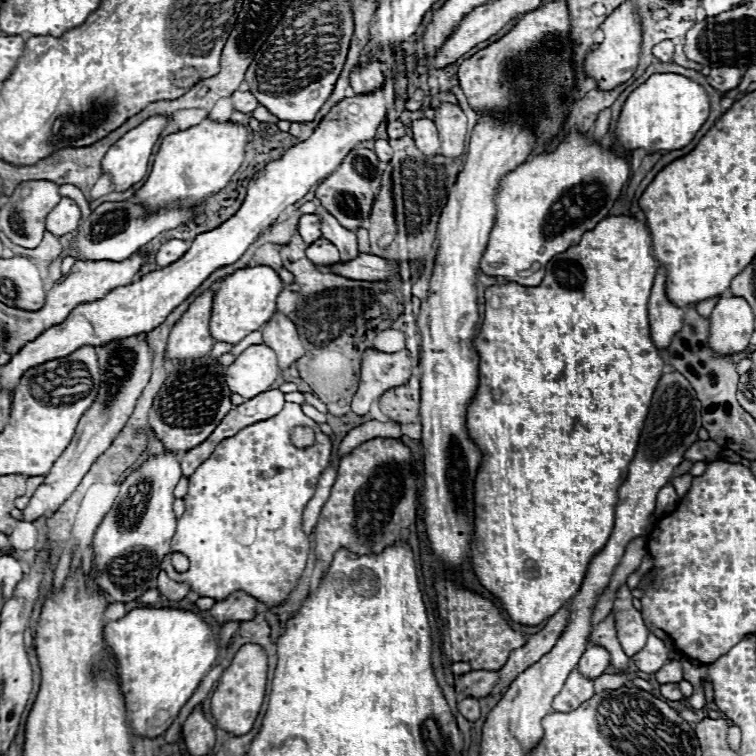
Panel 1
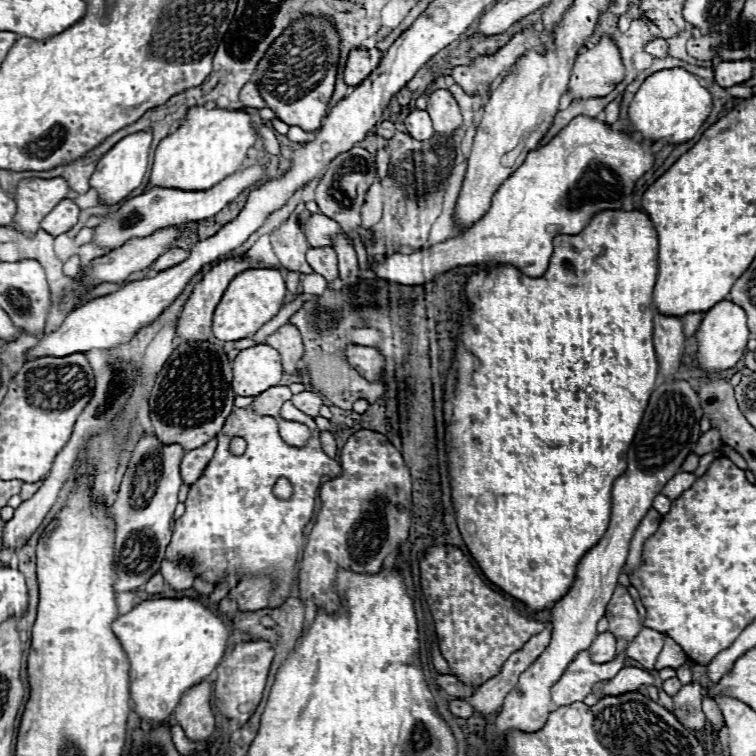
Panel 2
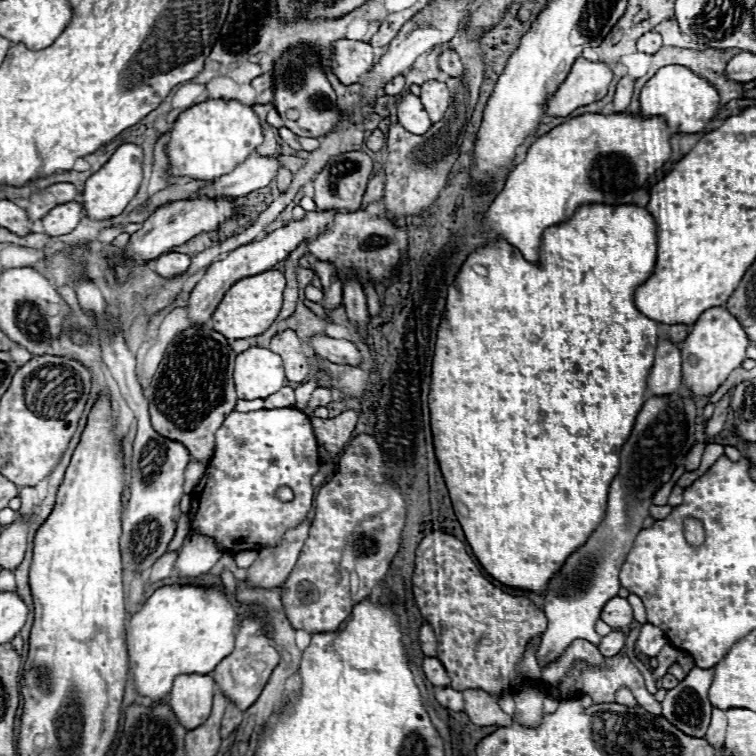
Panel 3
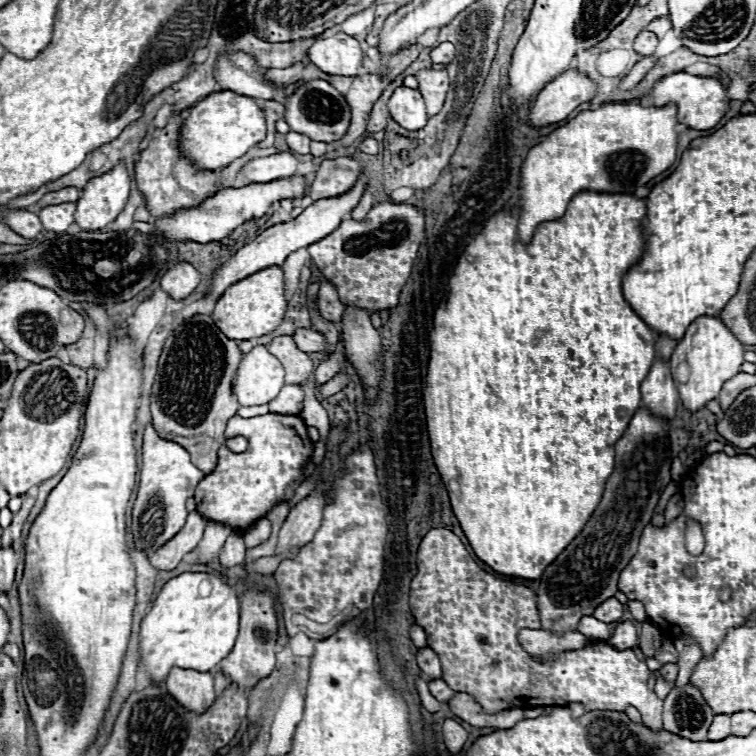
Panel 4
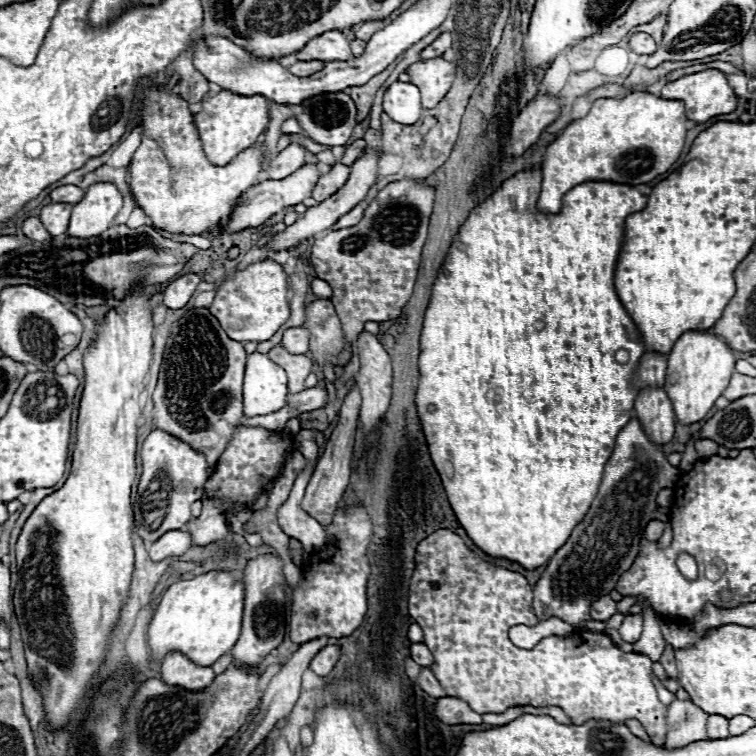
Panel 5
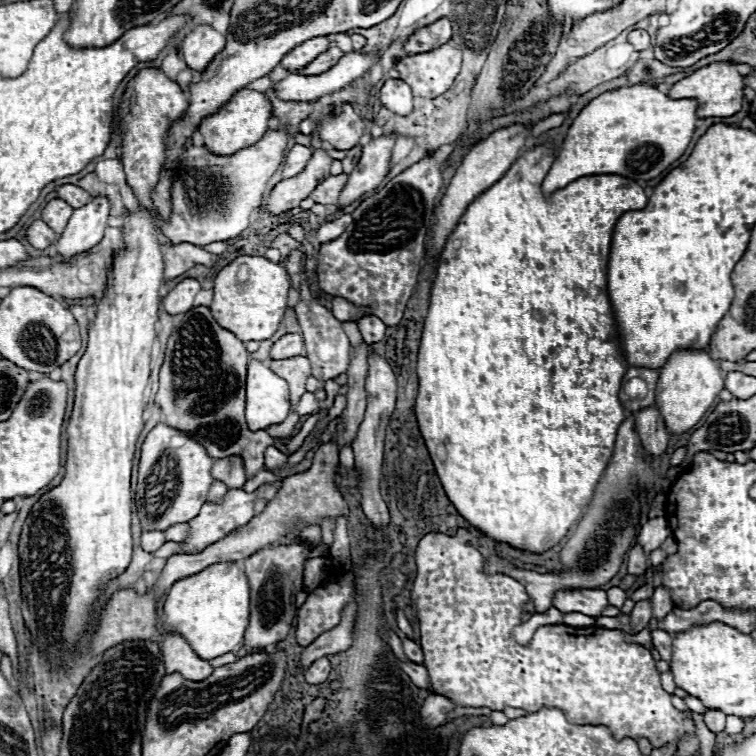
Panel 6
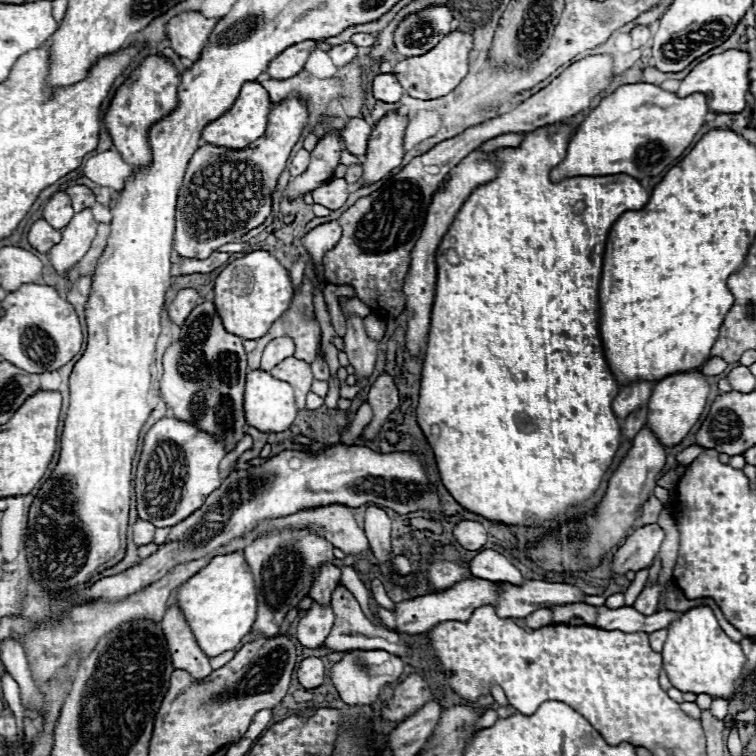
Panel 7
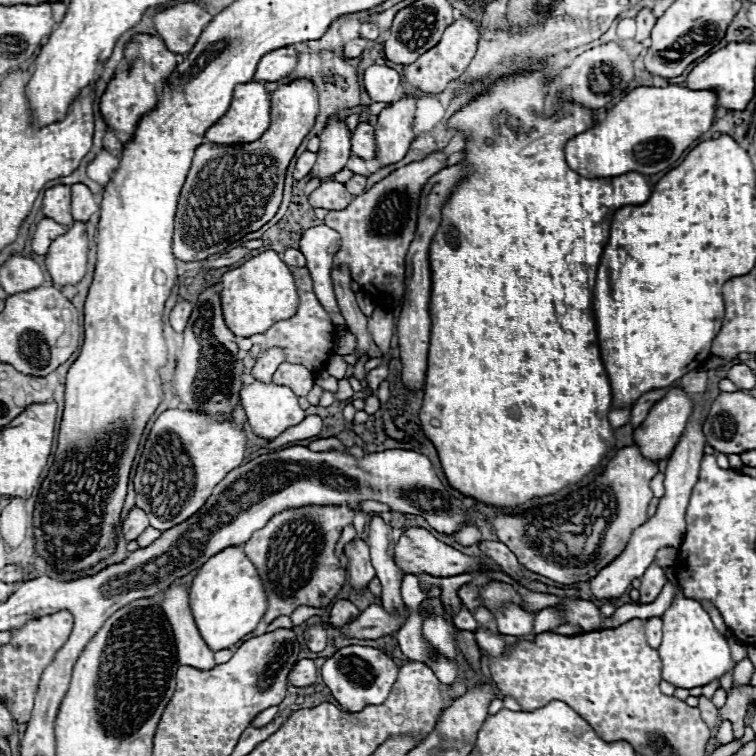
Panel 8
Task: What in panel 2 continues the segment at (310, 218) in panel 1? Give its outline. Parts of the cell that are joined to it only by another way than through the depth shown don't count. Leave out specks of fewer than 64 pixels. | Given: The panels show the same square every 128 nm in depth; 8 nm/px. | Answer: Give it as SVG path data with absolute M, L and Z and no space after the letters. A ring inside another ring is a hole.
M312 214L304 224L304 234L312 248L326 246L326 244L332 246L332 236L338 232L340 232L340 226L324 214Z

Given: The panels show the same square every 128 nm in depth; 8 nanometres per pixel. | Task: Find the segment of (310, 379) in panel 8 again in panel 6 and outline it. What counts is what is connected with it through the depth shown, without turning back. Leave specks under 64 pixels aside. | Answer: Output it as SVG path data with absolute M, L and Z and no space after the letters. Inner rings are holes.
M294 356L286 360L268 360L270 370L282 376L290 384L290 400L296 404L306 392L306 378L310 376L310 362L304 356ZM290 414L284 422L280 422L278 426L270 426L268 432L272 438L292 438L292 430L298 424L298 414Z

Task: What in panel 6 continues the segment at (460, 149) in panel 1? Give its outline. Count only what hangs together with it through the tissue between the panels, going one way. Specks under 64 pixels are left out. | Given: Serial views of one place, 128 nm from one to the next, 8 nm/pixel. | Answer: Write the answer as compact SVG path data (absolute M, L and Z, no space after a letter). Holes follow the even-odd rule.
M444 44L432 52L416 54L416 56L408 56L408 58L400 60L396 64L396 70L400 72L400 80L404 80L406 84L412 86L414 96L432 100L432 98L438 98L440 94L444 94L454 84L454 78L460 72L460 64L462 64L462 50L458 46Z

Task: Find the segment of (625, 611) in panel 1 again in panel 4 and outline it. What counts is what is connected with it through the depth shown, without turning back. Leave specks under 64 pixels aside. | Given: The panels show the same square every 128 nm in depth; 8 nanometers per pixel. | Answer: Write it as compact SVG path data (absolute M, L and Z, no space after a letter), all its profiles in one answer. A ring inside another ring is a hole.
M610 598L606 602L602 602L596 610L594 610L594 618L610 624L610 622L618 622L624 614L624 604L620 604L616 598Z

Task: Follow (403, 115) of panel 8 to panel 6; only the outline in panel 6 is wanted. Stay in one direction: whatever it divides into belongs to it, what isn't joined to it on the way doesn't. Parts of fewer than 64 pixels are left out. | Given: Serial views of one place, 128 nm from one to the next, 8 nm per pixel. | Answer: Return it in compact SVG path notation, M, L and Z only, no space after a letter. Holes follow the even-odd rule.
M390 134L390 136L372 138L370 144L366 144L362 148L362 156L360 156L356 168L348 176L348 182L336 202L336 210L350 206L358 198L362 198L366 192L374 190L386 178L394 142L396 142L396 138Z

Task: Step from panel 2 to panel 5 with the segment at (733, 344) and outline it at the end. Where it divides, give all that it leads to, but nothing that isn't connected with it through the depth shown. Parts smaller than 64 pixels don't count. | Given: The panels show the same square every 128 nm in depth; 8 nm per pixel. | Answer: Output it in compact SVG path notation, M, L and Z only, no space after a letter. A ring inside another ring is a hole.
M690 330L678 338L678 342L668 354L664 388L674 404L676 418L682 424L698 422L708 414L718 396L722 396L722 392L726 390L726 384L734 374L736 360L738 358L734 350L726 344L726 340L722 340L718 334L710 330Z

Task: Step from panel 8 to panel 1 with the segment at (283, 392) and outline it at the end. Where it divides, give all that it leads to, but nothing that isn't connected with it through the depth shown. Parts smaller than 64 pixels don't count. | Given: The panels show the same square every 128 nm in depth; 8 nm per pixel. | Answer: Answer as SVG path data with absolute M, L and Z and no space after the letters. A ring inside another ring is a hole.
M254 344L226 368L226 384L244 400L250 400L250 396L266 392L278 378L278 372L274 350L266 344Z

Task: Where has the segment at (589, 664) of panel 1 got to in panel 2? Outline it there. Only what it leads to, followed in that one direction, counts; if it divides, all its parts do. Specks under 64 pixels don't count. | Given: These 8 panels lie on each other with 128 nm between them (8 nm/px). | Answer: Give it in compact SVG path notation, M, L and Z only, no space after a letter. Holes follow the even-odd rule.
M602 632L594 638L588 652L590 652L592 662L596 662L596 664L610 662L616 656L616 638L610 632Z

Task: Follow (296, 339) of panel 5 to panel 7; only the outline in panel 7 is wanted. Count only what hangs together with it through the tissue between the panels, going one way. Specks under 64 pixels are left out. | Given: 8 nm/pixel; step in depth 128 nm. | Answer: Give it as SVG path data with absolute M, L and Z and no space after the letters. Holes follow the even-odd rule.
M290 336L274 338L274 340L266 346L266 350L264 350L264 354L262 354L262 364L260 364L260 368L266 370L266 372L270 372L270 368L274 368L276 364L280 364L280 362L282 362L284 358L288 358L288 356L294 356L294 340L292 340Z

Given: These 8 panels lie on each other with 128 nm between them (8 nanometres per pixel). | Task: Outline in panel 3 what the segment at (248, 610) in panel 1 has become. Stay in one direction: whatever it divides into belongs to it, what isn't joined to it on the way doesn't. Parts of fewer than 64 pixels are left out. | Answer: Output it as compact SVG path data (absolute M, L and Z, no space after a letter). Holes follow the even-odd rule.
M304 520L298 528L286 532L286 536L276 548L260 550L256 562L248 566L244 582L250 588L262 588L262 590L272 590L282 586L298 560L304 540L308 538L308 528L310 520Z

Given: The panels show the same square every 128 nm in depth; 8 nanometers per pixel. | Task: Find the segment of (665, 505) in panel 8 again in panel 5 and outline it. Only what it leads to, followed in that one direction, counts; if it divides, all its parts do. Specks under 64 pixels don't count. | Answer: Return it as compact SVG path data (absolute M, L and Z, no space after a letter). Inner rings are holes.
M650 520L650 524L647 524L646 530L644 530L644 538L648 540L658 540L664 532L664 522L660 520Z

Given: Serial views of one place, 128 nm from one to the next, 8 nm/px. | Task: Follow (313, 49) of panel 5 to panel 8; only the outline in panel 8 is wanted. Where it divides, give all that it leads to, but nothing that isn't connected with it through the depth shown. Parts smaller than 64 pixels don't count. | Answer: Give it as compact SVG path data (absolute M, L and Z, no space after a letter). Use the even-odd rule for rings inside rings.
M294 46L278 48L266 54L254 74L254 82L278 82L294 72L298 62L298 50Z

